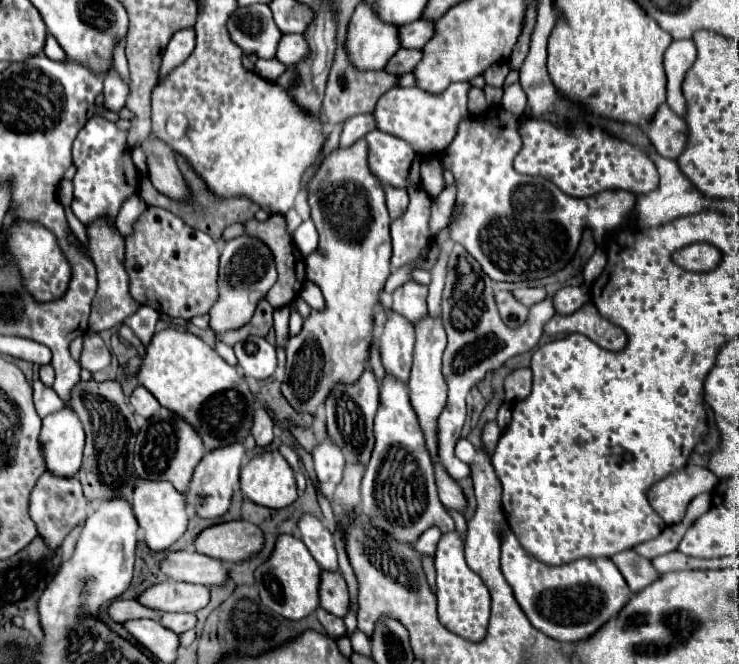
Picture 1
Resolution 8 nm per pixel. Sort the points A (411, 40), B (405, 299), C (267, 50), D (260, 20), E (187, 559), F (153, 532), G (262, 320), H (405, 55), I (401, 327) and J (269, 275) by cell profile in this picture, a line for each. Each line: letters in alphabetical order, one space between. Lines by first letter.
A
B
C D
E
F
G
H
I
J

